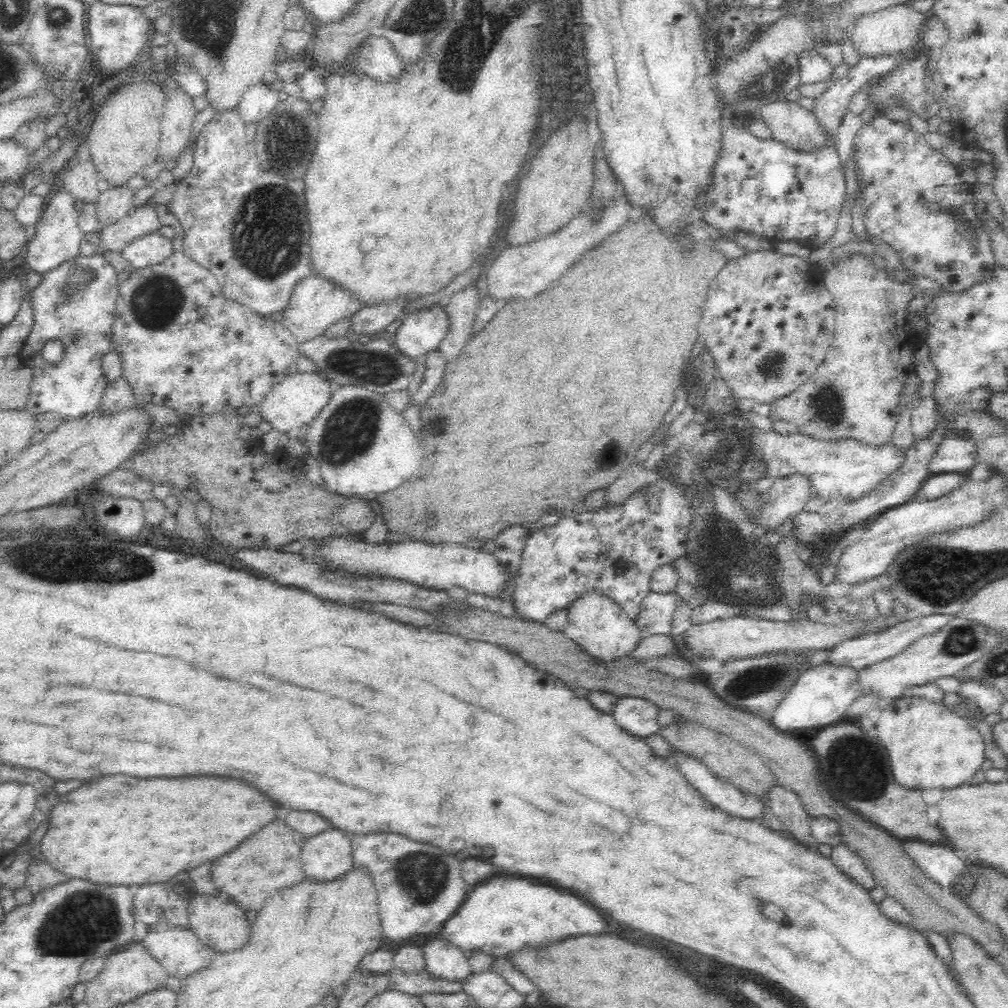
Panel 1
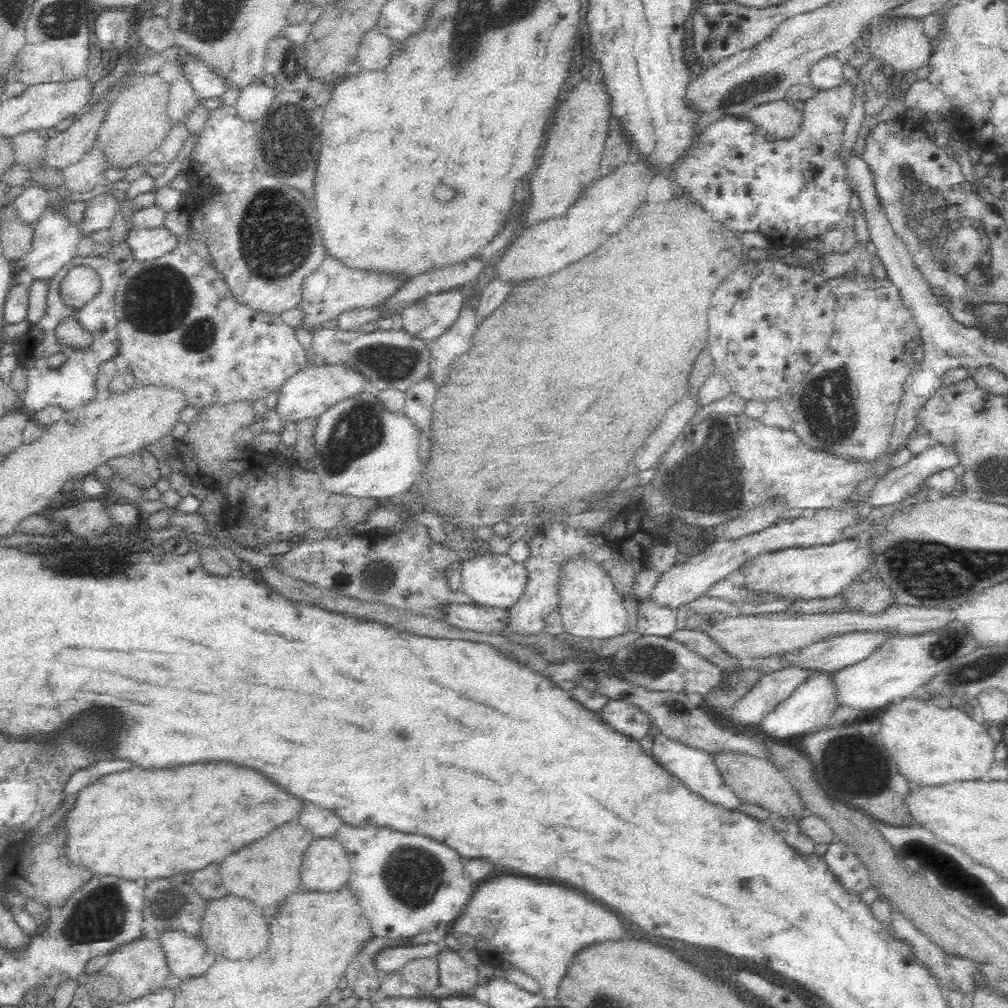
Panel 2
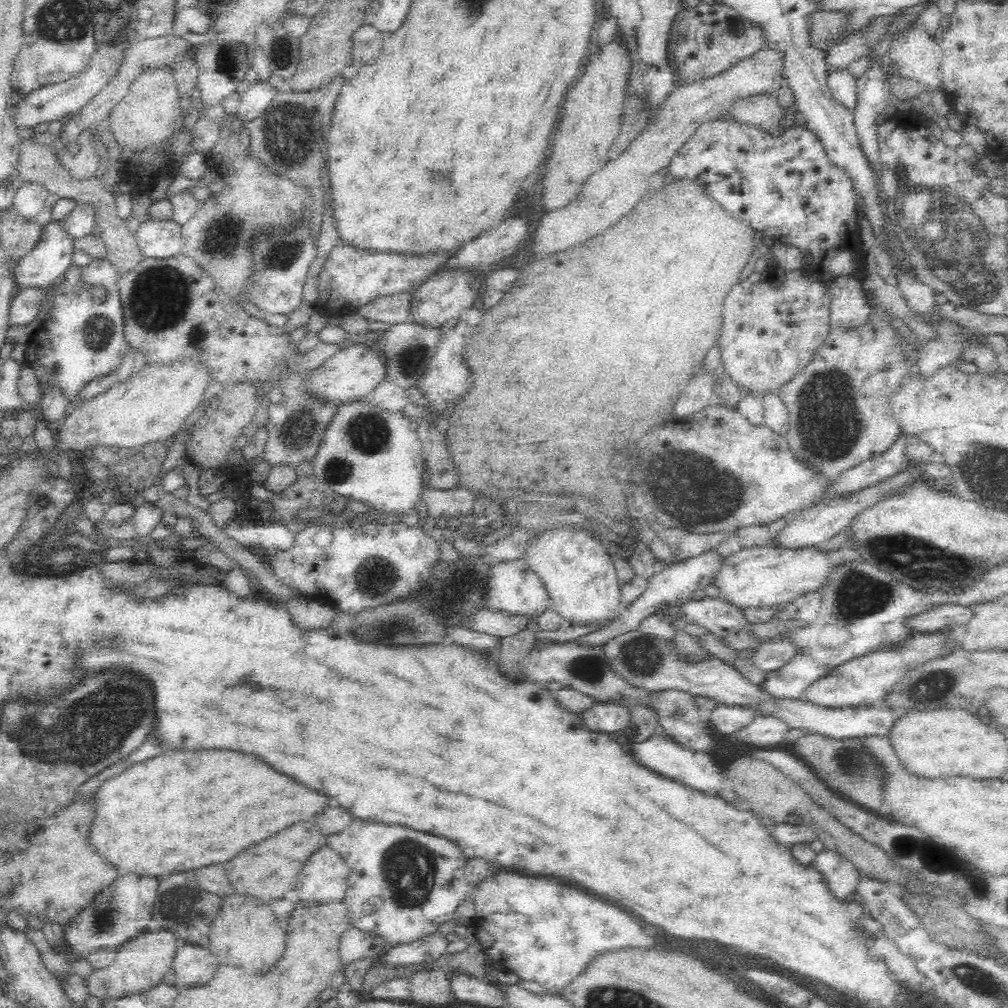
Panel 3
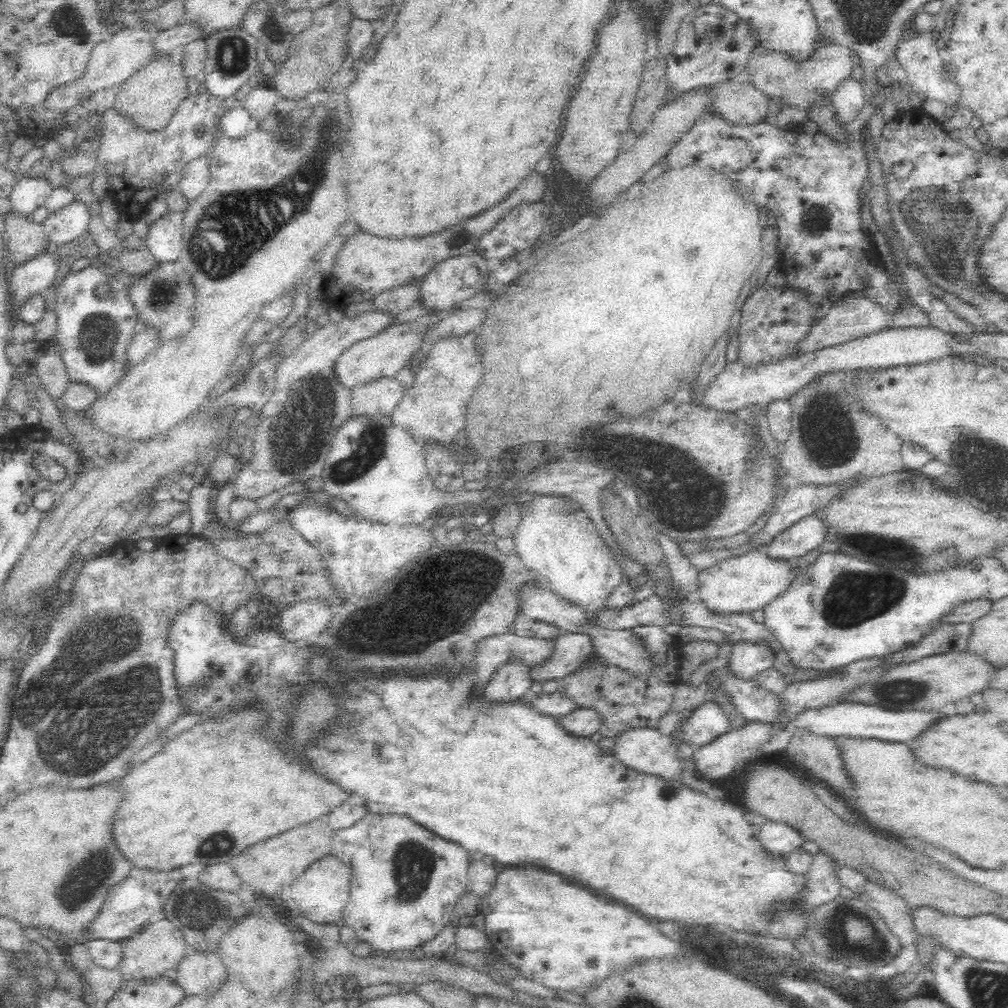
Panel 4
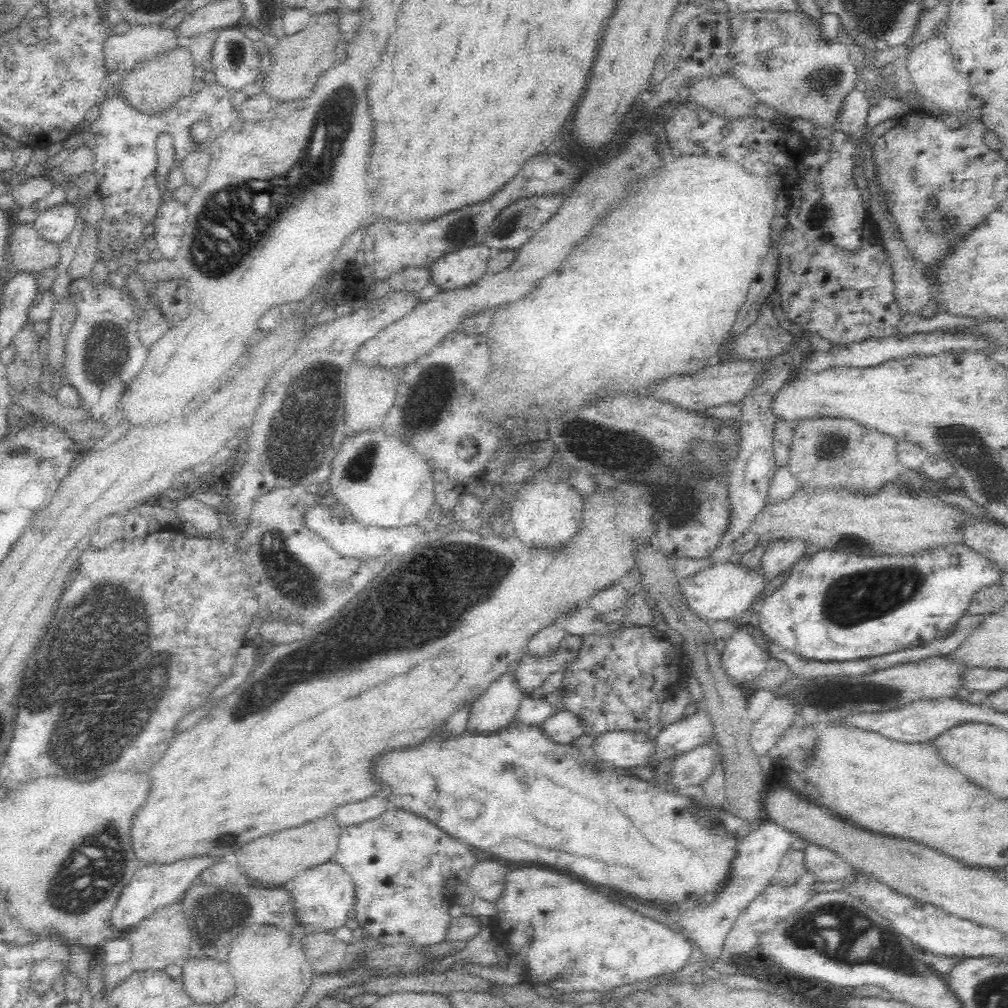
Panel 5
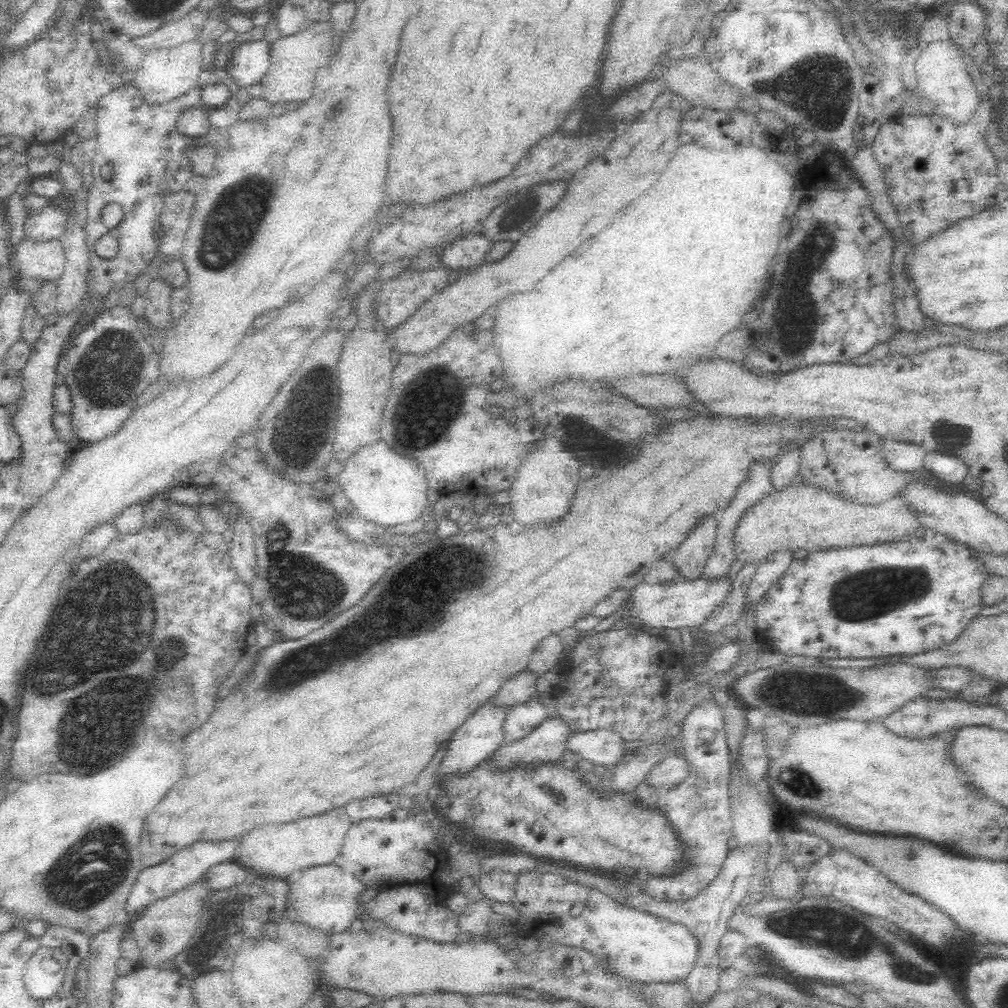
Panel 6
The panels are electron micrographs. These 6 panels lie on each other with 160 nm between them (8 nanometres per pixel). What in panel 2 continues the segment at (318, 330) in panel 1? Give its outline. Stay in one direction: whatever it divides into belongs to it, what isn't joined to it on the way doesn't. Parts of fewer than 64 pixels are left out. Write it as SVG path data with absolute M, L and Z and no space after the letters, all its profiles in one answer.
M326 254L320 267L306 278L304 298L300 309L305 312L306 318L300 327L313 332L323 322L337 319L342 312L355 307L372 307L386 304L392 296L400 292L405 284L412 278L407 272L376 272L376 270L360 270L357 266L350 266L341 258Z

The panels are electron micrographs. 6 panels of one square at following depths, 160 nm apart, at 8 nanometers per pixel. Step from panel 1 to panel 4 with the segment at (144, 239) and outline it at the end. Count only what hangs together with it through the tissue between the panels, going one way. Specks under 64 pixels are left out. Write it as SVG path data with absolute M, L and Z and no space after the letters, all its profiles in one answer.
M166 210L149 226L146 248L161 263L177 262L183 247L183 211Z

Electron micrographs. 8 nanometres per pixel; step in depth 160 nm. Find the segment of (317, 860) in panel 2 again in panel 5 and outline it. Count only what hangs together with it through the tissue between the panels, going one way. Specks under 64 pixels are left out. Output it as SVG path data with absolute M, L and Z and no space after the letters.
M335 862L328 864L318 864L304 874L298 874L290 882L286 882L294 910L296 910L296 920L311 930L333 931L344 927L346 920L353 916L354 904L357 898L355 884L352 877Z

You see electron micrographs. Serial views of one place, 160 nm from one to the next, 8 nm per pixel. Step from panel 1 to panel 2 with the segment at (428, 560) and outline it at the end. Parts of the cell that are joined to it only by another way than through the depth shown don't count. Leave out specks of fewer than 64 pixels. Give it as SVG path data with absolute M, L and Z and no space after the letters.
M482 554L462 564L463 580L461 589L476 605L485 607L512 608L522 598L528 582L528 569L525 563L510 559L507 554Z

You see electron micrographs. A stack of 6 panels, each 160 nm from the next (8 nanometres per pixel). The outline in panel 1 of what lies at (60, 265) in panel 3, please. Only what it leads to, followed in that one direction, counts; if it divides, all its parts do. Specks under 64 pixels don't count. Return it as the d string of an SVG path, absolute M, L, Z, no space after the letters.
M56 191L43 210L41 219L37 222L37 229L24 250L26 264L30 271L44 276L65 262L74 262L80 254L80 243L84 240L84 233L78 226L75 199L66 191Z

